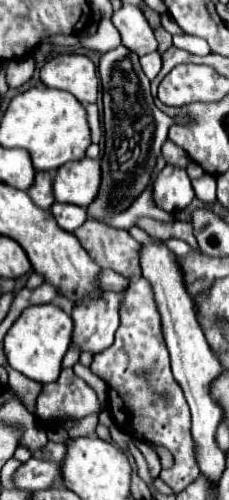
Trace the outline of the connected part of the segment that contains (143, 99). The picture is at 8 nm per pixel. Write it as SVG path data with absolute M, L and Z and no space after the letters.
M116 47L102 55L100 59L100 81L102 81L102 99L104 99L104 139L106 147L102 153L102 181L100 181L100 193L92 205L86 207L88 217L96 221L106 221L114 213L122 213L132 205L132 201L150 185L152 173L156 167L156 161L160 157L160 149L164 141L168 139L168 129L174 123L166 113L162 113L150 95L150 79L144 75L138 55L132 53L126 47Z

